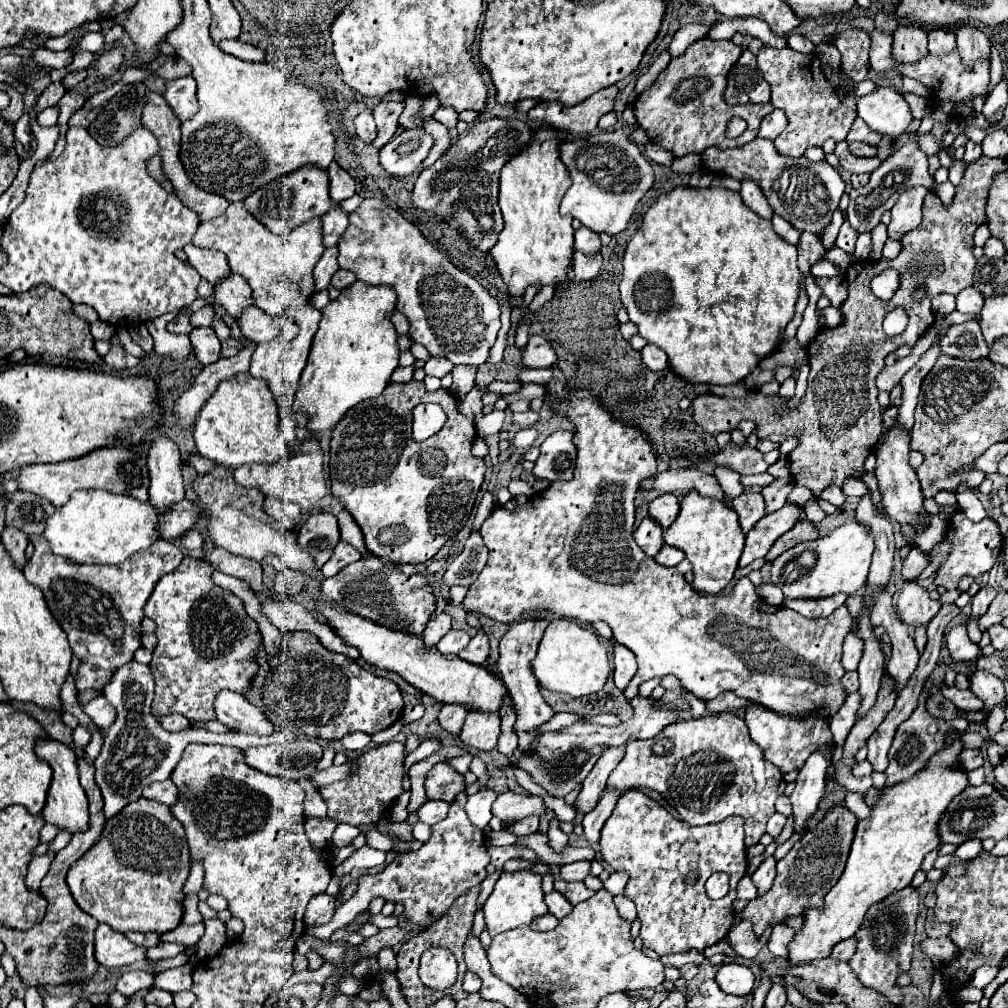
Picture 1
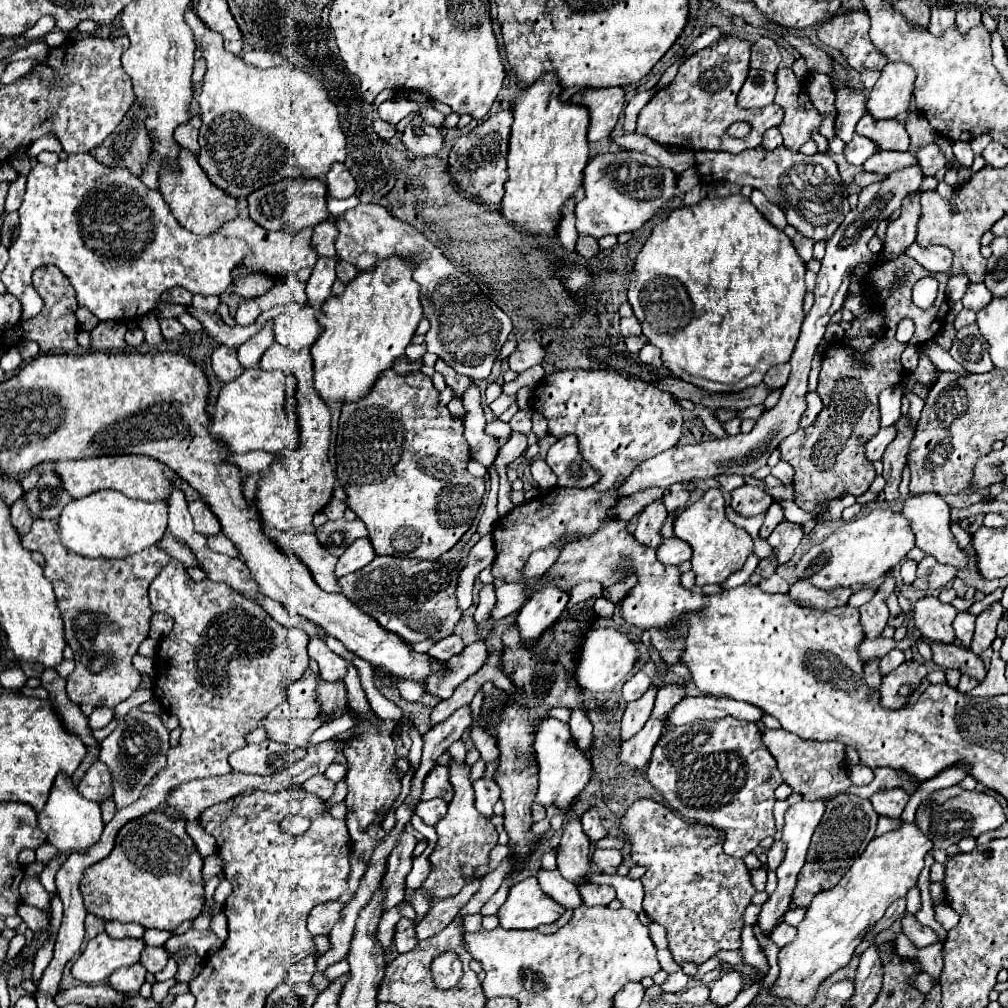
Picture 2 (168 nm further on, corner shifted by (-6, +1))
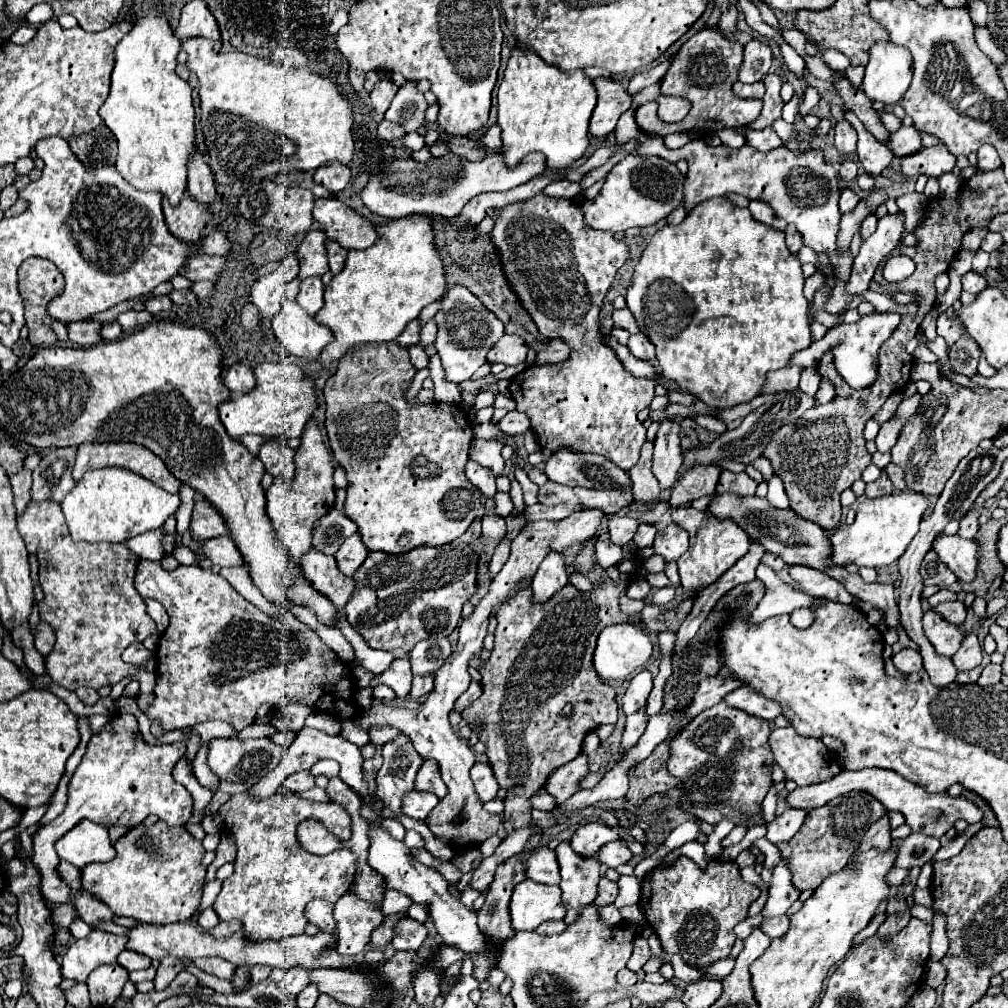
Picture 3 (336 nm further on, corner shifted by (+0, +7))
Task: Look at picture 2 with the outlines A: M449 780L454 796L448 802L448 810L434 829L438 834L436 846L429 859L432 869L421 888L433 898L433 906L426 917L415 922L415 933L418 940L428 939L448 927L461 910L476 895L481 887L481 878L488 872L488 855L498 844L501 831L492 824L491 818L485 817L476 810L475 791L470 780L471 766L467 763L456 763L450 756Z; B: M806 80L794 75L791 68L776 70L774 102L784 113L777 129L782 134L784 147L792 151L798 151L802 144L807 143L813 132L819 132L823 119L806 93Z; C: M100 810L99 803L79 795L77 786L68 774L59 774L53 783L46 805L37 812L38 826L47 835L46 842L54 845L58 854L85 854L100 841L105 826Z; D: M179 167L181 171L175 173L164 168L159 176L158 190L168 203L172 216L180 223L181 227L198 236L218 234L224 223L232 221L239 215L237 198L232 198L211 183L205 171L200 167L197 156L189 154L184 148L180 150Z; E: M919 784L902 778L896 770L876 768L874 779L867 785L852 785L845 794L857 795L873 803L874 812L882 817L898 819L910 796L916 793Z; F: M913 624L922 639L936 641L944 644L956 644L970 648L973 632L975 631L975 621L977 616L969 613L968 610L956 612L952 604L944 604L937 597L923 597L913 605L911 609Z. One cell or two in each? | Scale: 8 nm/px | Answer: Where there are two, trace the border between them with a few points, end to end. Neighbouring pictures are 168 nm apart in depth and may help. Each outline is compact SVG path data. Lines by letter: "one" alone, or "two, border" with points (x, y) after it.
A: two, border (480, 878), (476, 877), (470, 882), (466, 882), (454, 894), (442, 898), (433, 904)
B: one
C: one
D: one
E: two, border (910, 795), (902, 788), (894, 787), (889, 790), (879, 790), (869, 799)
F: two, border (957, 612), (951, 623), (956, 642)

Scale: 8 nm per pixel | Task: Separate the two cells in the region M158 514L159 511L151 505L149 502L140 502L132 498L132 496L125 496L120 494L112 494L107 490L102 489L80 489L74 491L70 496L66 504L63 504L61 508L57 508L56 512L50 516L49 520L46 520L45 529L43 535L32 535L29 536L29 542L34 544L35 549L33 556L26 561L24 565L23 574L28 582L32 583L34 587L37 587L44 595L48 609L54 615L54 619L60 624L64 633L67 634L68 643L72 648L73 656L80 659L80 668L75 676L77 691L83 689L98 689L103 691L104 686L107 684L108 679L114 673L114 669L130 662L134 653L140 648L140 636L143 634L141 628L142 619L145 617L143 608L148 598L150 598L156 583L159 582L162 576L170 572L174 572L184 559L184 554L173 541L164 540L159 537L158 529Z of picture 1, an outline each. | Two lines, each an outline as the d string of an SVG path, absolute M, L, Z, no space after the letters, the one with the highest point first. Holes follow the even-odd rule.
M102 489L74 491L66 504L46 520L43 535L50 550L73 562L88 565L120 565L159 538L159 511L149 502L140 502Z
M44 535L29 536L29 542L34 544L36 550L34 550L33 556L26 561L23 574L28 582L42 592L48 609L64 633L67 634L73 656L81 661L75 676L77 691L90 688L103 691L108 679L114 673L114 669L130 662L136 650L140 648L140 636L143 634L141 623L145 617L144 605L160 578L174 572L180 566L184 554L173 541L159 537L152 542L149 548L136 552L120 565L88 565L53 554Z

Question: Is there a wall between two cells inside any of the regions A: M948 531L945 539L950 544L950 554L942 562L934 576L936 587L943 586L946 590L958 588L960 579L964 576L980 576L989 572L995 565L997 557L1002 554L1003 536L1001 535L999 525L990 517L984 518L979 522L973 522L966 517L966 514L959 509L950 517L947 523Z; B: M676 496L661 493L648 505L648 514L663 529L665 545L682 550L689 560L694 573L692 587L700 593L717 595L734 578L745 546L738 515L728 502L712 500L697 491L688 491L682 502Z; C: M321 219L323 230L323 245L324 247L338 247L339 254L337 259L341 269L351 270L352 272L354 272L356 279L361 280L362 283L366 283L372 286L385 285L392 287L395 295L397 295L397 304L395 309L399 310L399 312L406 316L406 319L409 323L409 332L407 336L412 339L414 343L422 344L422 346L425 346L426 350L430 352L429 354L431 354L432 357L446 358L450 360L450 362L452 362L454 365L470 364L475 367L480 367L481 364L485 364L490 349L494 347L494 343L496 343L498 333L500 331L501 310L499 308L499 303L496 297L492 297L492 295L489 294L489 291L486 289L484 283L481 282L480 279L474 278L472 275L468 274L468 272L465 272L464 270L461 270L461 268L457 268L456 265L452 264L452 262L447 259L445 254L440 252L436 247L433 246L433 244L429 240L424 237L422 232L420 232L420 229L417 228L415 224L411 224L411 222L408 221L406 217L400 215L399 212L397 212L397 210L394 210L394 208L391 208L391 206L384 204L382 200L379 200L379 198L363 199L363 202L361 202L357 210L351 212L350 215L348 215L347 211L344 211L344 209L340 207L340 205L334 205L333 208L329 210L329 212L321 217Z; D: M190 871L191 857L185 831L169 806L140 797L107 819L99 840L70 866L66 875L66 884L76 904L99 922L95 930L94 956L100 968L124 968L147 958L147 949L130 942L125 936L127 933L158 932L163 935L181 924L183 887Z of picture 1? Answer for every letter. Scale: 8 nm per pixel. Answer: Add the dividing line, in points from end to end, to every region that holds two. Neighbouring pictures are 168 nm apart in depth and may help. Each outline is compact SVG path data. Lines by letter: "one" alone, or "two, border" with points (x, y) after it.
A: one
B: two, border (679, 502), (677, 515), (663, 530)
C: two, border (349, 215), (347, 226), (337, 245)
D: two, border (99, 923), (106, 923), (113, 929), (125, 934)

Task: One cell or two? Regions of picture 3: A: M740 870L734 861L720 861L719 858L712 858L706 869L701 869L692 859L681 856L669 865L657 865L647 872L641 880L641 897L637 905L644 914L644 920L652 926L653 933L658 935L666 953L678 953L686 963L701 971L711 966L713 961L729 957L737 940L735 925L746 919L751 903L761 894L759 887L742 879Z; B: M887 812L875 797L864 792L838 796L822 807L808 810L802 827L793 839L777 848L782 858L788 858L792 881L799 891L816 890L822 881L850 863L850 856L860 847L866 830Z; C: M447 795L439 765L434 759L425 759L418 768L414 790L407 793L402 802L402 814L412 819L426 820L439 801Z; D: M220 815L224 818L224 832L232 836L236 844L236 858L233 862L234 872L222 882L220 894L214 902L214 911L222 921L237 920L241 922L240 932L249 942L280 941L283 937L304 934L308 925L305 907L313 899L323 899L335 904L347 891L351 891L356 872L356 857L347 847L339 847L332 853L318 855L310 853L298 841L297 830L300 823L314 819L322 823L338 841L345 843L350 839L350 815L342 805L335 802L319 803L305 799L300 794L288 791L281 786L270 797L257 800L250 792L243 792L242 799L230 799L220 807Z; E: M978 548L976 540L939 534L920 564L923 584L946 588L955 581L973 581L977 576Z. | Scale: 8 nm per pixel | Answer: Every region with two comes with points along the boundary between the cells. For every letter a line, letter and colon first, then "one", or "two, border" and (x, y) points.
A: one
B: one
C: two, border (414, 790), (432, 792), (440, 800)
D: one
E: two, border (931, 550), (945, 564), (958, 580)

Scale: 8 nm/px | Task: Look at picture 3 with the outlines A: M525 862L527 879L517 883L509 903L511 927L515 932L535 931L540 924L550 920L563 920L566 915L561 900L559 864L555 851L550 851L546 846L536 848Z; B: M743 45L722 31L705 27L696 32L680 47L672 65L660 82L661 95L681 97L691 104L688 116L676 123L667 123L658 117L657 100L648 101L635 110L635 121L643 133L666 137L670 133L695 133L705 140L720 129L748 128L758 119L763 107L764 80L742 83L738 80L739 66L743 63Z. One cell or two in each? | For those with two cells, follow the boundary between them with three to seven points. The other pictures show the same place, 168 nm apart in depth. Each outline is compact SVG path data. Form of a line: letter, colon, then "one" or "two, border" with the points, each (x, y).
A: two, border (527, 879), (530, 878), (536, 882), (558, 886)
B: two, border (737, 79), (731, 86), (731, 90), (736, 96), (760, 100)

